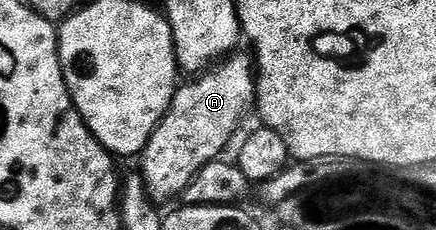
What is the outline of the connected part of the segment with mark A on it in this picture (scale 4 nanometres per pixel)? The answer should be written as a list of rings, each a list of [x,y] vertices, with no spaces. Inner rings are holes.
[[[238,49],[190,79],[193,79],[190,83],[182,82],[178,86],[163,121],[151,133],[151,141],[147,141],[139,156],[139,174],[157,201],[184,196],[187,185],[203,165],[222,158],[221,150],[232,141],[241,114],[255,103],[255,60],[248,50]]]

